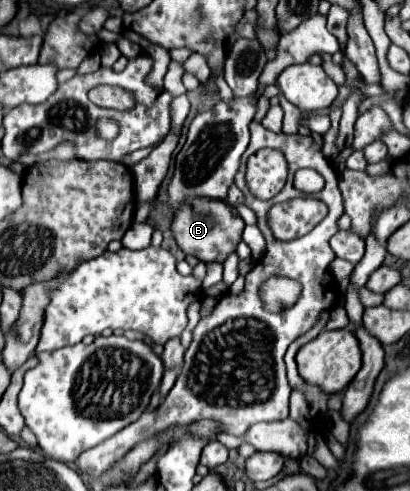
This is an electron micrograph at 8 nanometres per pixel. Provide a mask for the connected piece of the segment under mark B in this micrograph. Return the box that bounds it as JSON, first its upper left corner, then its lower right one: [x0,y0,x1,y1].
[171,202,245,262]

